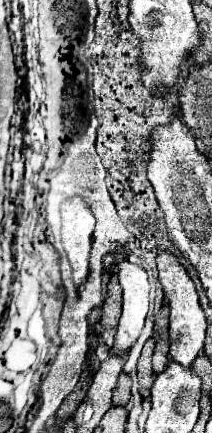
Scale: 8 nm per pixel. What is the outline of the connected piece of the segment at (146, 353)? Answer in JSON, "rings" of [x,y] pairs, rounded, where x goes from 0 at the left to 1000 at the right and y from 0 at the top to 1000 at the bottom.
{"rings":[[[698,783],[670,820],[651,829],[651,875],[660,875],[660,912],[679,921],[708,917],[708,894],[726,885],[726,857],[717,857],[717,811],[726,811],[726,783]]]}

